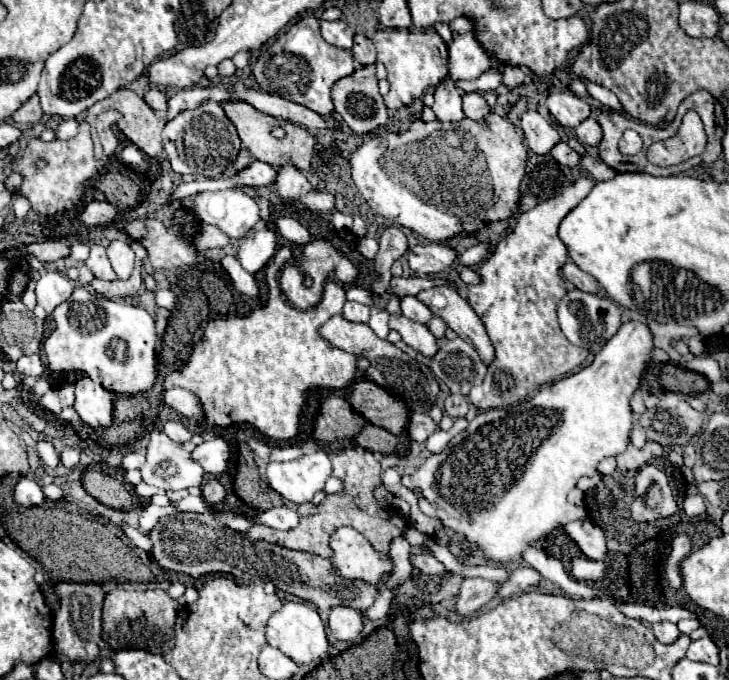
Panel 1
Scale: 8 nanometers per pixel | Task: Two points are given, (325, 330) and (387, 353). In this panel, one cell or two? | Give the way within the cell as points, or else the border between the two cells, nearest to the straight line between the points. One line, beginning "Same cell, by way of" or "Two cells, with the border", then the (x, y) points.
Same cell, by way of (335, 326)

